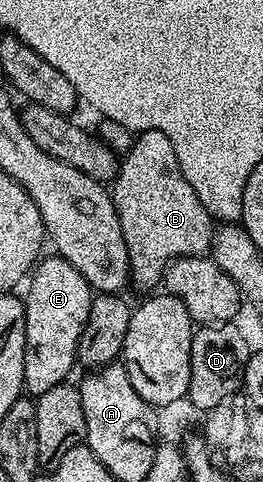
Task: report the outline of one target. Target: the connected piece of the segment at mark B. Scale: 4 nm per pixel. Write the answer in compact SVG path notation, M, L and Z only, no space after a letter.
M141 131L133 138L132 147L120 159L120 168L110 184L110 194L122 225L122 237L126 241L128 273L133 288L141 287L144 293L151 292L155 288L152 286L161 282L164 270L173 259L180 259L183 255L209 254L214 220L202 201L198 201L198 193L194 193L190 181L186 181L178 165L178 157L174 157L174 145L170 145L170 137L166 137L166 133Z

